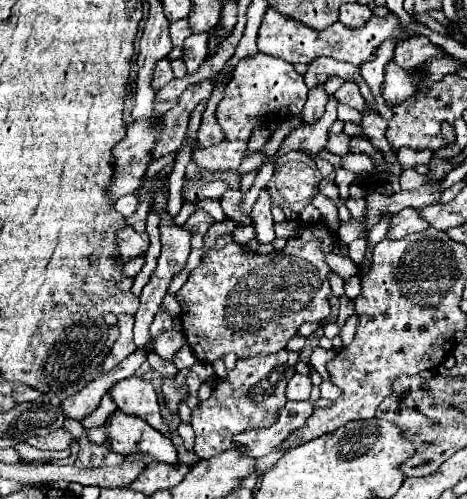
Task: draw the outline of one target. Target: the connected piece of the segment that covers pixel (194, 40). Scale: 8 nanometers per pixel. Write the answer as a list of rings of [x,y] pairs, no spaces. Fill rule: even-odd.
[[[197,33],[197,35],[189,35],[185,39],[185,45],[183,45],[183,61],[185,61],[185,67],[187,67],[187,75],[195,73],[201,63],[207,59],[207,33]]]

